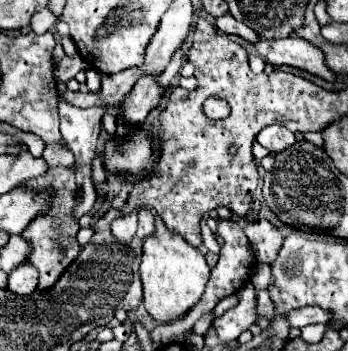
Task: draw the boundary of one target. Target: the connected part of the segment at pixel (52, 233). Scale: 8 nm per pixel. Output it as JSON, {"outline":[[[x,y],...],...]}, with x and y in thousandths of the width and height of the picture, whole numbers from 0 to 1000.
{"outline":[[[218,476],[138,481],[126,499],[57,521],[57,533],[86,538],[86,544],[132,544],[149,567],[149,584],[144,584],[138,607],[92,624],[92,635],[63,664],[69,687],[80,687],[80,698],[86,698],[80,744],[115,778],[109,818],[138,823],[138,818],[149,818],[149,806],[161,806],[161,795],[184,778],[184,766],[224,732],[224,715],[230,715],[230,698],[224,698],[224,681],[218,681],[218,664],[224,664],[230,641],[224,641],[224,624],[213,618],[213,590],[224,578]]]}

